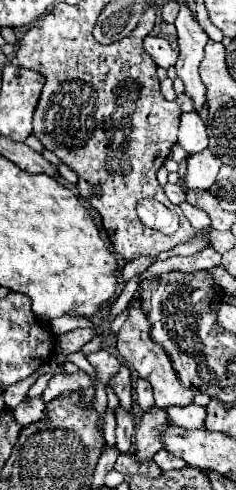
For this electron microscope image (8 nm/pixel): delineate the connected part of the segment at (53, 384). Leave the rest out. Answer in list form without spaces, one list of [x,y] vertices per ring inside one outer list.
[[[82,371],[72,374],[57,374],[50,379],[46,391],[42,393],[42,399],[50,401],[50,399],[54,399],[64,392],[76,391],[80,387],[90,387],[90,385],[92,385],[92,379],[88,379],[88,375],[82,373]]]

